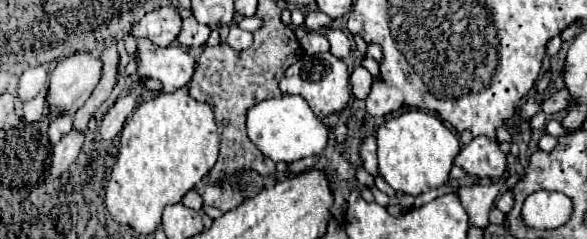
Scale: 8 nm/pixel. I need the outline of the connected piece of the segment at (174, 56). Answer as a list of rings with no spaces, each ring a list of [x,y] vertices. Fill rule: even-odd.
[[[139,39],[137,75],[159,79],[163,83],[163,93],[173,93],[185,89],[195,75],[195,59],[181,47],[155,47],[153,43]]]

